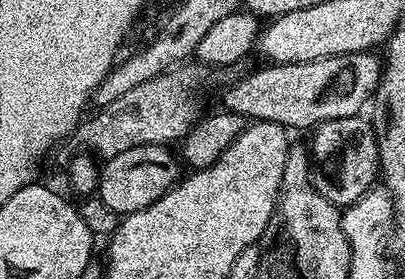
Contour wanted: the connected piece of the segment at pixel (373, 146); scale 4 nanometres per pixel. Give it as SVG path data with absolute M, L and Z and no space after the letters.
M363 114L338 117L334 121L321 123L311 132L310 170L312 184L334 206L341 209L357 203L367 191L377 186L381 178L380 146L376 140L373 120L364 119Z

